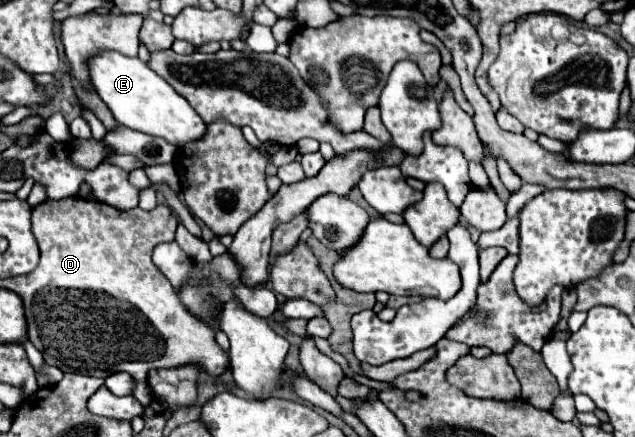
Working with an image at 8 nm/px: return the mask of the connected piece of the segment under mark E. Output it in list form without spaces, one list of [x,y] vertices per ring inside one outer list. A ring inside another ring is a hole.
[[[117,51],[99,53],[89,61],[89,71],[93,87],[111,109],[117,123],[153,137],[161,137],[175,147],[197,141],[205,135],[207,125],[195,113],[195,109],[191,109],[189,101],[183,99],[163,77],[151,71],[139,57],[125,57]]]

